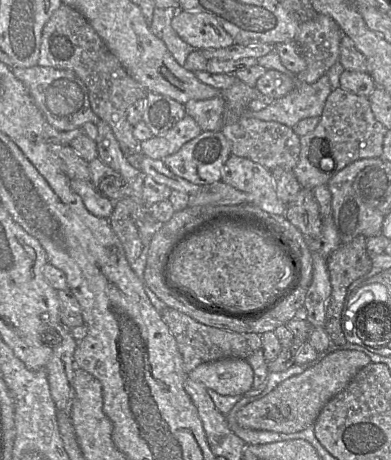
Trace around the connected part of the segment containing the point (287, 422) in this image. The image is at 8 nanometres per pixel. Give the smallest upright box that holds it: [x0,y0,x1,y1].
[236,351,371,433]

